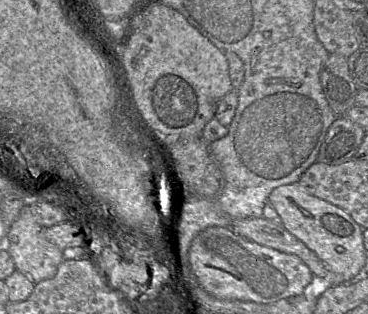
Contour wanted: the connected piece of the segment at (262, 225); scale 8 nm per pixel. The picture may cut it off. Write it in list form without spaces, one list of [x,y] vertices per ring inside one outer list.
[[[261,216],[234,219],[230,228],[235,233],[258,244],[296,255],[309,267],[313,275],[326,279],[331,285],[350,282],[344,281],[340,274],[329,269],[312,250],[288,232],[283,225],[277,225]]]

